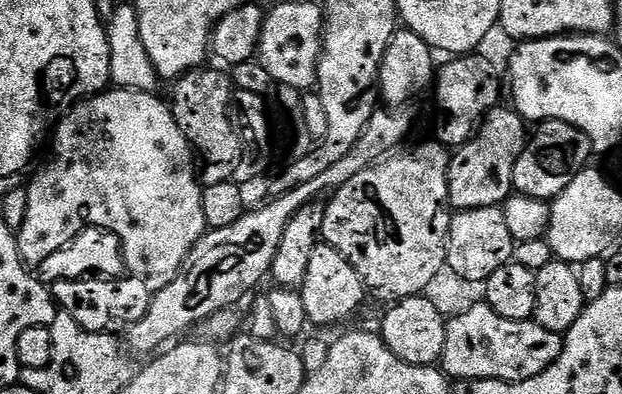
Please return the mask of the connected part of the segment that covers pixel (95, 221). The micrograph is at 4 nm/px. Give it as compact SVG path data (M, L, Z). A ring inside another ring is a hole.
M111 87L102 93L97 93L93 97L80 101L68 112L71 114L56 129L54 126L55 154L52 155L51 162L32 179L31 185L26 186L29 195L29 211L26 212L25 223L17 231L19 254L23 256L23 261L28 267L38 267L45 262L45 259L57 251L61 251L62 248L65 248L71 241L76 240L84 230L90 227L91 229L107 230L119 236L120 243L123 244L126 272L145 283L145 287L150 291L164 289L169 287L169 283L175 281L176 275L187 264L191 256L191 248L203 238L204 233L208 232L208 227L205 223L205 211L201 211L204 186L197 180L196 154L193 152L190 143L185 139L181 127L177 127L175 117L171 113L170 104L164 98L162 101L157 96L154 92Z

